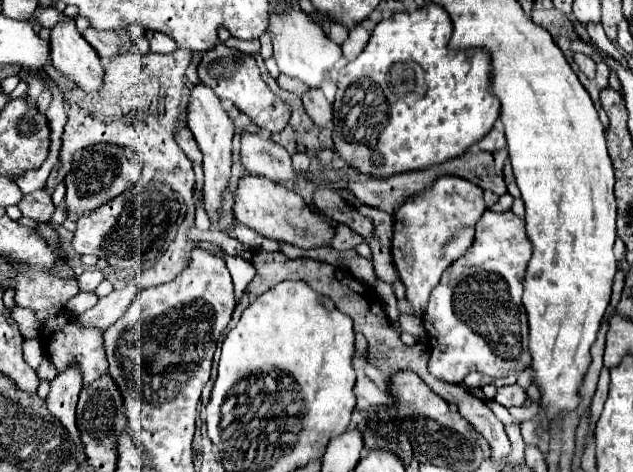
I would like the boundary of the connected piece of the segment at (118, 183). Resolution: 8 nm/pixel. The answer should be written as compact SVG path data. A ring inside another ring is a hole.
M94 145L94 149L84 149L84 153L74 155L72 171L66 175L66 211L68 217L82 217L94 209L106 205L120 193L128 191L140 181L140 167L128 161L122 149L112 145Z

